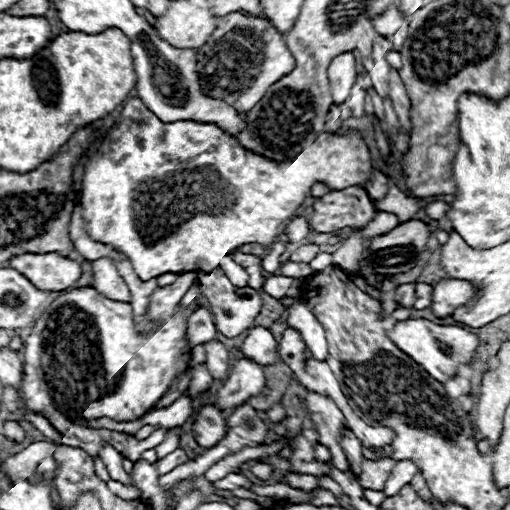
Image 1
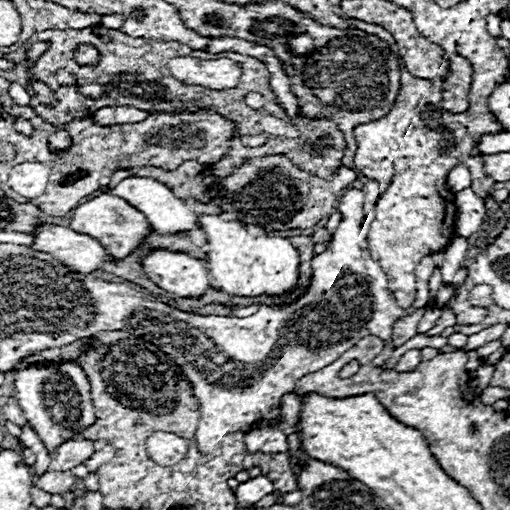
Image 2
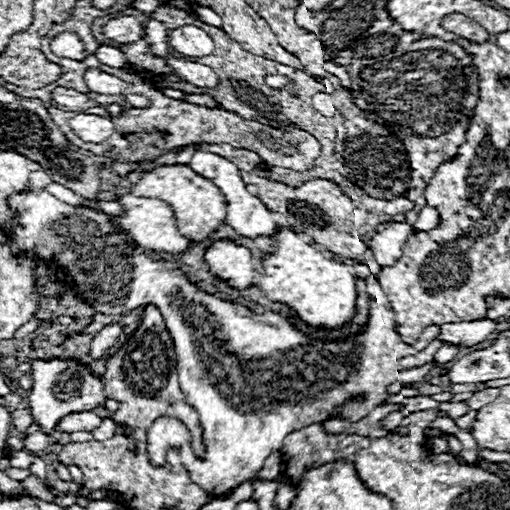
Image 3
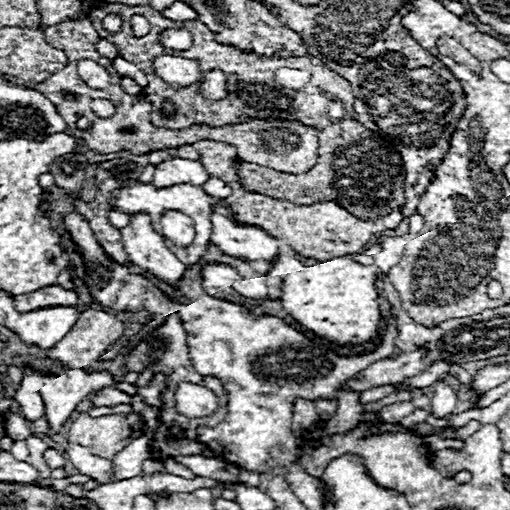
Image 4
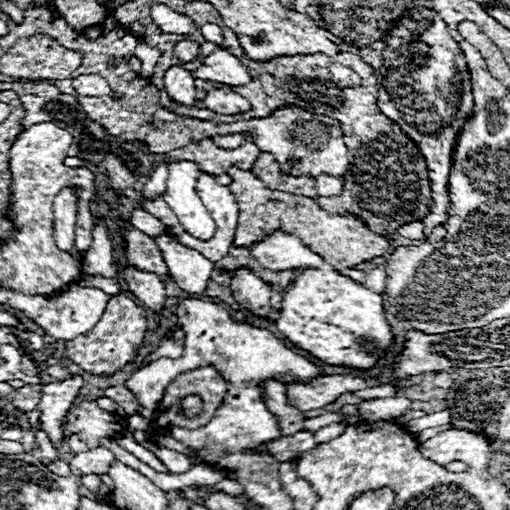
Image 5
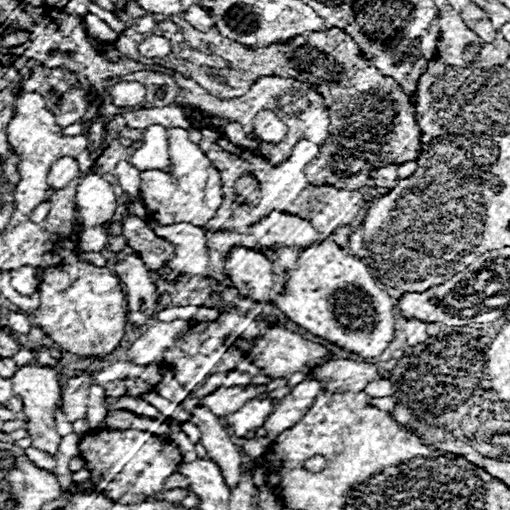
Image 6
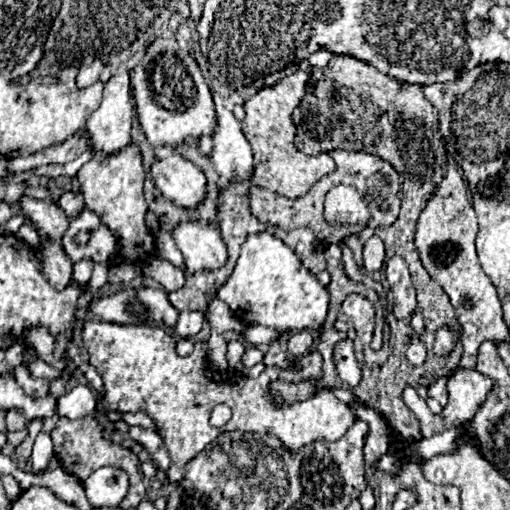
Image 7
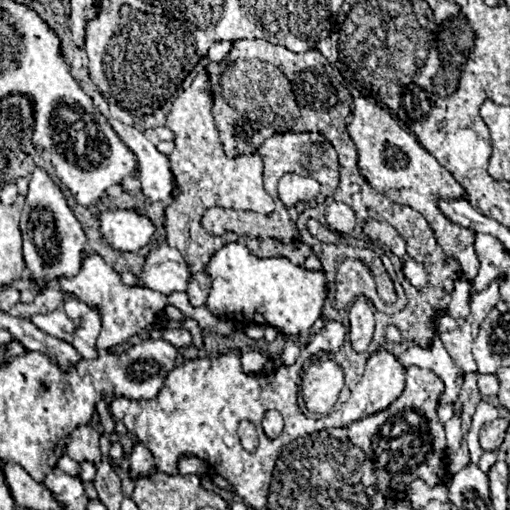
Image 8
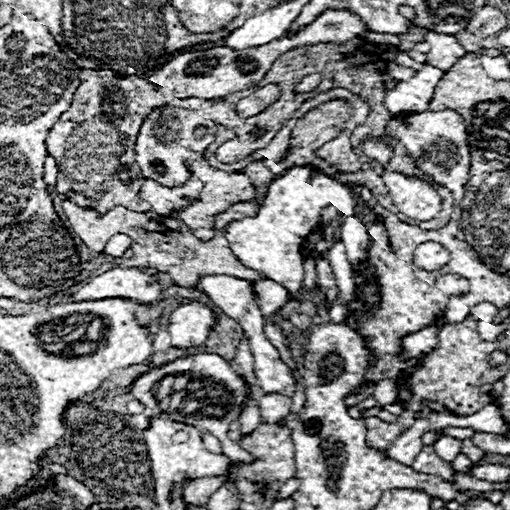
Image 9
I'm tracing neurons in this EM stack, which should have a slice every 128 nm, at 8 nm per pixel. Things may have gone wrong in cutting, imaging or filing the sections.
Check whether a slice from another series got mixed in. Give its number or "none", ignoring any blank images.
1

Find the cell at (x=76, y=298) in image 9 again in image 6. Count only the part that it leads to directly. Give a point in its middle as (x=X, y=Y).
(x=280, y=228)

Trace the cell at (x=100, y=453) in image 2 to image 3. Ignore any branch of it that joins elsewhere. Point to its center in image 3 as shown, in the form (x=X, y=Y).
(x=108, y=428)

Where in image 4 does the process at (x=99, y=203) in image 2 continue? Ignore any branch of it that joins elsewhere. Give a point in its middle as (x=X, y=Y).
(x=187, y=199)

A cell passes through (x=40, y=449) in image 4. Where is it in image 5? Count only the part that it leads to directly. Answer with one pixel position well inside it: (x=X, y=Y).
(x=28, y=440)

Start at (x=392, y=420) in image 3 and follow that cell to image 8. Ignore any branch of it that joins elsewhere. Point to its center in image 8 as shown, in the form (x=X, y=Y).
(x=45, y=220)

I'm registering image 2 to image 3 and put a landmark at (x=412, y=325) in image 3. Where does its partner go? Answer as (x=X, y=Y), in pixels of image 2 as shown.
(x=402, y=276)

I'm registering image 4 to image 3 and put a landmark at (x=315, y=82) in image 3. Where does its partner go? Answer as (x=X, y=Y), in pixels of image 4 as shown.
(x=315, y=64)

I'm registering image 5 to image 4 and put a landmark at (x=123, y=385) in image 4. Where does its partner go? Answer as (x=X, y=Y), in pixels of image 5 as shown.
(x=118, y=382)

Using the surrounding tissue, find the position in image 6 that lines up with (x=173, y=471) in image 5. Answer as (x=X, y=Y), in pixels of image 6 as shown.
(x=175, y=430)

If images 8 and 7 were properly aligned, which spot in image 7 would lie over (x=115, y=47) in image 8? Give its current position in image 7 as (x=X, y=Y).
(x=227, y=2)

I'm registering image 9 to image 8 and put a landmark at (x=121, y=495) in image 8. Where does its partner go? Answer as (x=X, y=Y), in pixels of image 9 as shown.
(x=441, y=412)

